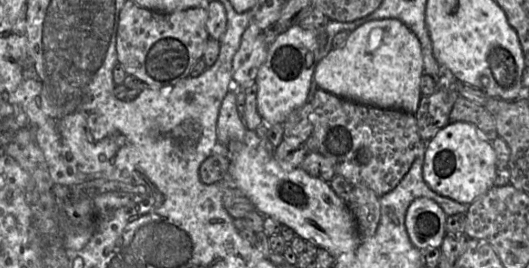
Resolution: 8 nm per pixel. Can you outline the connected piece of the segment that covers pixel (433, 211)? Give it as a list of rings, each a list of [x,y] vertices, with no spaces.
[[[428,198],[413,200],[405,216],[405,228],[411,243],[420,251],[440,248],[446,236],[447,217],[433,200]]]

